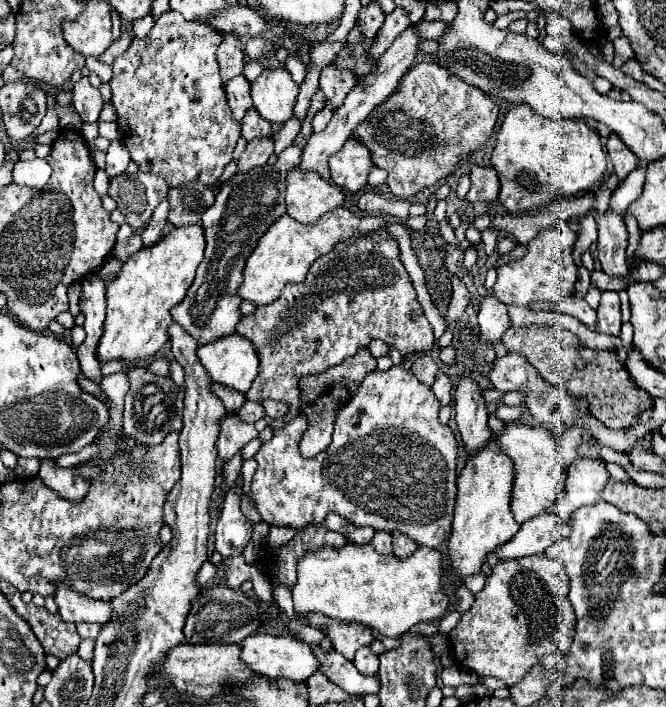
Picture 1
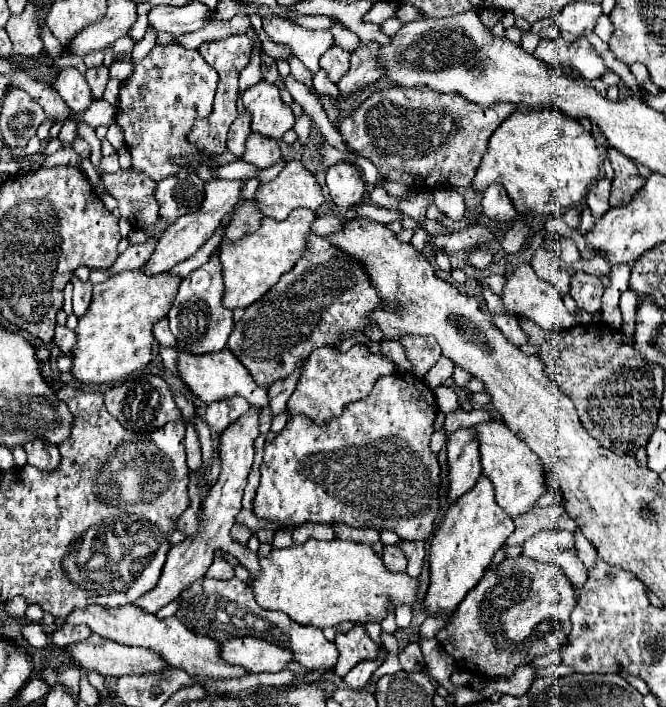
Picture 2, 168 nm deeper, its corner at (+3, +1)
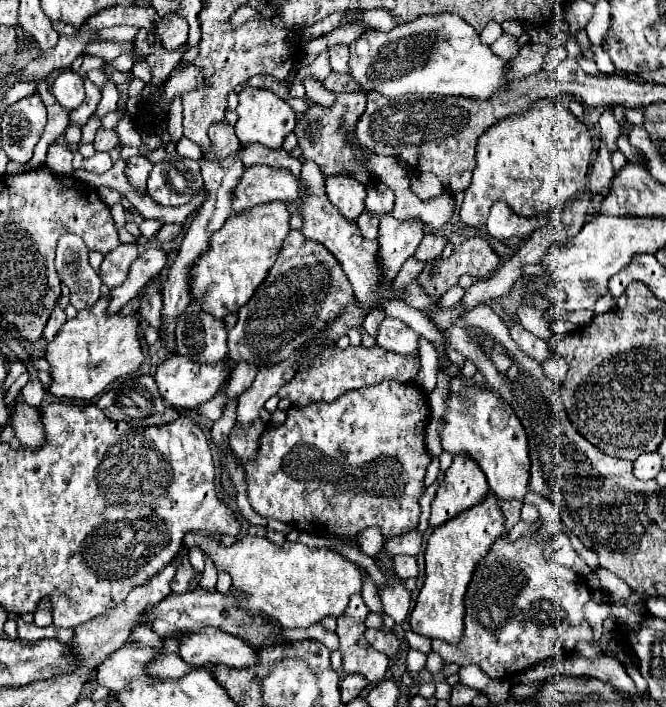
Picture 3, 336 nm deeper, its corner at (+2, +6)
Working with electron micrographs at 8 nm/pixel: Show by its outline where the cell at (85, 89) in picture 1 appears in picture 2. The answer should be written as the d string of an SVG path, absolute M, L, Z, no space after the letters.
M77 69L61 71L53 83L53 89L61 95L61 99L67 103L67 107L75 113L85 111L89 107L89 103L93 101L89 85Z

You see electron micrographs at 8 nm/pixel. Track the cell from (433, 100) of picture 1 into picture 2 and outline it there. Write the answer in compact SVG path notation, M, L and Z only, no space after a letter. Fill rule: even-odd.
M389 87L373 93L345 117L339 133L345 143L379 169L383 179L424 188L427 178L428 186L436 186L436 177L441 176L445 177L447 186L460 188L473 181L491 133L515 111L517 105L513 103L479 107L461 95L445 95L433 89ZM431 173L434 173L432 177Z

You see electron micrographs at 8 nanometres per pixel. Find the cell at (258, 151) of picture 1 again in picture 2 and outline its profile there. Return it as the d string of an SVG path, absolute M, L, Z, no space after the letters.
M209 181L205 185L205 201L201 203L199 211L193 213L193 215L183 215L181 219L177 219L157 241L155 245L155 251L149 259L149 263L145 263L143 267L143 273L145 275L159 275L159 273L165 273L169 271L171 267L175 267L177 263L189 259L211 235L213 231L219 227L221 223L221 217L225 213L229 213L233 209L233 205L237 203L239 199L239 189L243 187L245 181Z

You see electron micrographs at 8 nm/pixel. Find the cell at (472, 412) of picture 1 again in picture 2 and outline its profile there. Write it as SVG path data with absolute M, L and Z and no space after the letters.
M459 429L447 441L449 463L449 503L455 503L461 495L481 477L481 463L477 451L477 435L473 429Z

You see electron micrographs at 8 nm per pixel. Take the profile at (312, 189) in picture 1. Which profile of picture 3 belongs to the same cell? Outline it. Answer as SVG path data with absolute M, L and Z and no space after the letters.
M252 166L242 174L234 196L232 208L238 214L274 200L298 202L302 198L302 184L300 178L284 168L276 170L270 166Z

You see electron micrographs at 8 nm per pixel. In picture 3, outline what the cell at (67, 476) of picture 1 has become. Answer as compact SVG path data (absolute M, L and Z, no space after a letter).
M18 400L18 406L14 408L14 422L10 422L16 438L20 440L22 446L28 446L32 450L40 448L46 440L46 432L42 426L42 418L40 412L32 406L28 406L26 402Z

